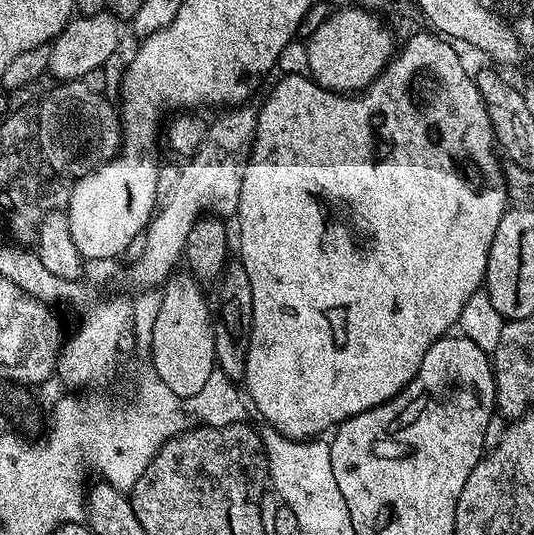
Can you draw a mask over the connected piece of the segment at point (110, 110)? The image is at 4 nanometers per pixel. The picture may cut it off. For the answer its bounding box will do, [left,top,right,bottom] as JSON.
[37,80,122,178]

